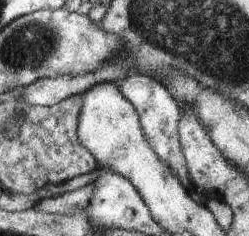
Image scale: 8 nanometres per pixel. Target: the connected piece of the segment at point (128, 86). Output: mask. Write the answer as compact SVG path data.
M134 74L134 76L124 77L114 81L116 88L122 92L122 96L132 103L132 106L138 112L142 132L144 138L148 140L150 148L156 152L156 156L161 162L168 164L175 171L178 180L187 191L192 190L192 180L188 174L188 166L186 166L186 158L180 146L180 138L178 134L178 122L180 122L179 104L172 98L172 94L168 92L167 86L162 86L158 80L154 80L152 75L144 76L143 74Z

